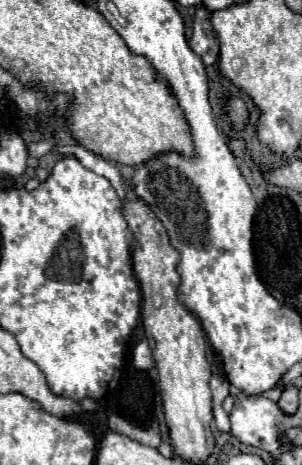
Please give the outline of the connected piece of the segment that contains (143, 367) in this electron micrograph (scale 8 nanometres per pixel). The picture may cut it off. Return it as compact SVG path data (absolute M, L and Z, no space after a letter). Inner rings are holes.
M146 340L138 342L138 346L134 348L134 354L132 354L132 364L136 370L140 372L148 372L150 368L154 368L154 358L152 358L152 350L148 346Z

